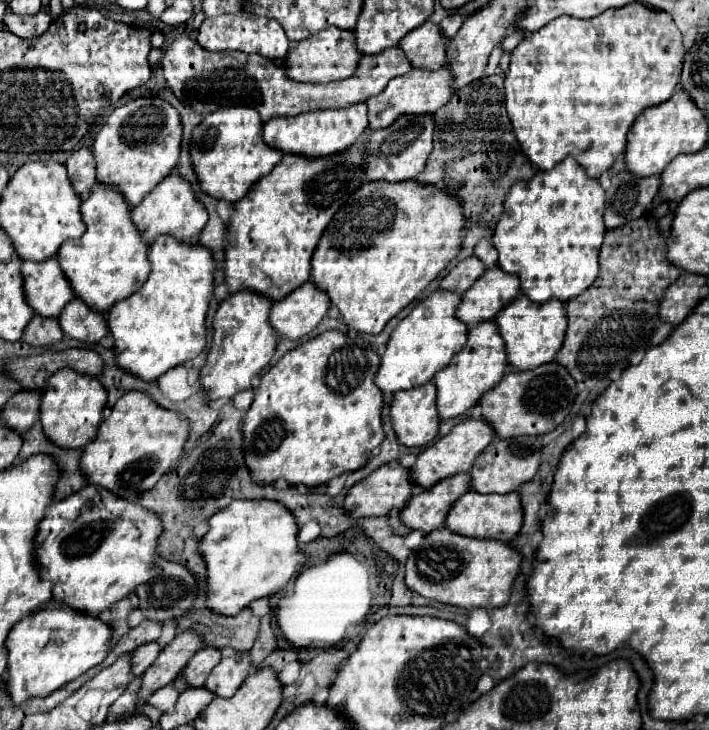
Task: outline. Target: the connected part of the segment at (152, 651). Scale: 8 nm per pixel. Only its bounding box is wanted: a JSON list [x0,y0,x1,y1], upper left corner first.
[130,643,162,677]

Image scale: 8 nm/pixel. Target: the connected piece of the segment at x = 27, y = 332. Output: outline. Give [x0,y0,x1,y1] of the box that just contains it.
[22,317,62,347]

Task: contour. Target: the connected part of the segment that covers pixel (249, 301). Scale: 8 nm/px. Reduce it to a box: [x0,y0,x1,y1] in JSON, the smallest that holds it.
[200,291,278,403]

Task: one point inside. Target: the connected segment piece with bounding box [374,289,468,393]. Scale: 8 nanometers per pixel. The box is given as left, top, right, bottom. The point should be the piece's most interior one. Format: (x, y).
(425, 341)

